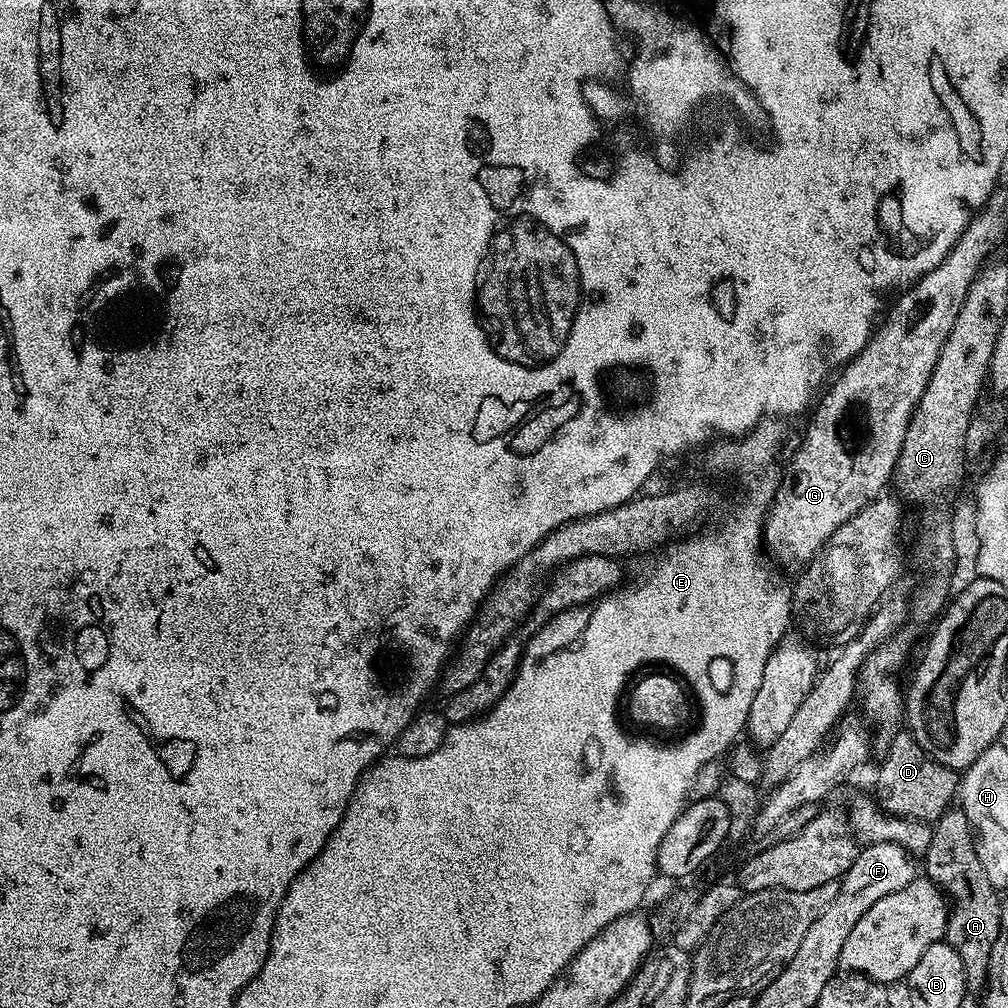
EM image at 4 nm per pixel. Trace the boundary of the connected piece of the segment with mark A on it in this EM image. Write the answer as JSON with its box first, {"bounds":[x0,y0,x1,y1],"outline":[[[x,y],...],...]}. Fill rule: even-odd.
{"bounds":[922,810,1002,989],"outline":[[[949,810],[935,821],[930,846],[922,854],[922,868],[928,871],[925,872],[927,879],[933,880],[952,903],[946,943],[958,950],[969,989],[983,989],[988,978],[988,959],[992,957],[994,942],[998,942],[1000,933],[1002,897],[994,886],[990,886],[990,878],[986,878],[986,870],[982,870],[982,862],[978,862],[972,827],[963,811]]]}

